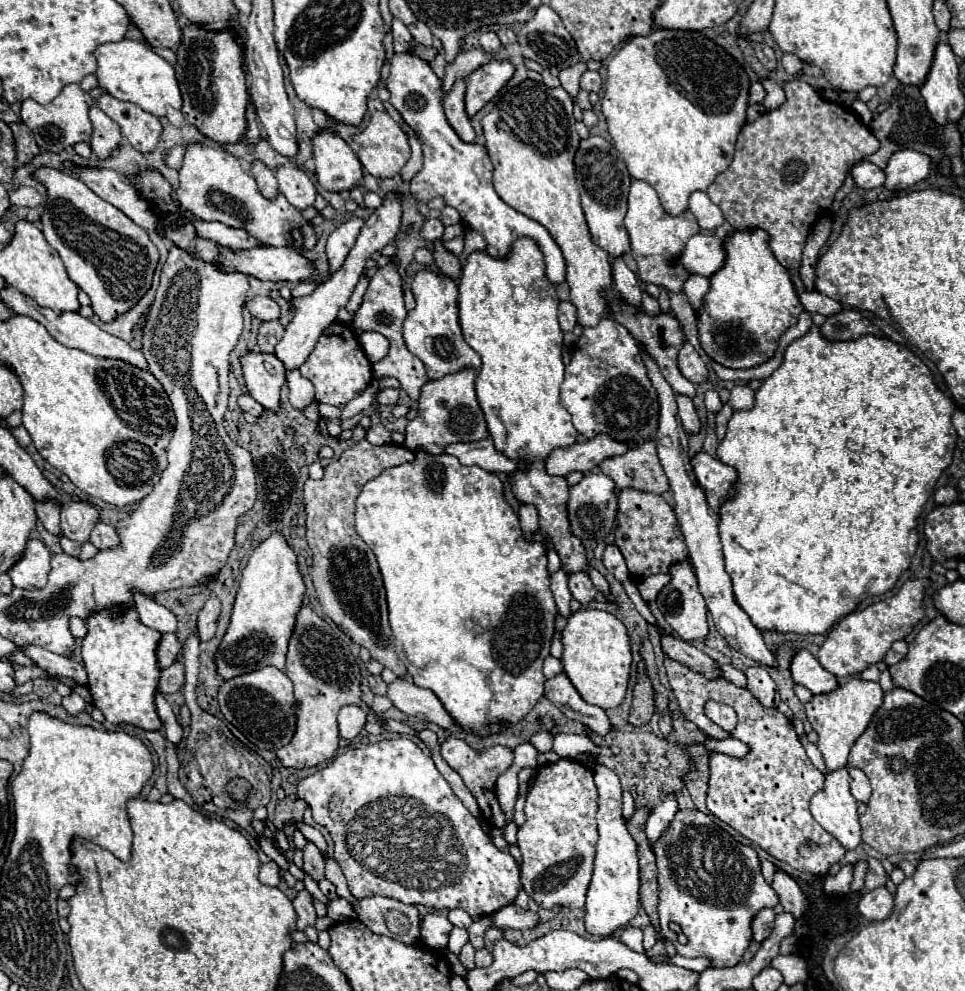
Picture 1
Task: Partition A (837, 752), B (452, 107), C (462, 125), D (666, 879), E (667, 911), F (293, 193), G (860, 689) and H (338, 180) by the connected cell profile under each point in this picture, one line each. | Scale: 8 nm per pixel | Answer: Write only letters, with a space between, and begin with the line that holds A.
A G
B C
D E
F
H

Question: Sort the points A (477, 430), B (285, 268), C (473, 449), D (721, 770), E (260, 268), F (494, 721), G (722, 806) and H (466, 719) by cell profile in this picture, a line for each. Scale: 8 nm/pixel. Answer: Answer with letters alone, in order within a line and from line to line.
A
B E
C
D G
F H

